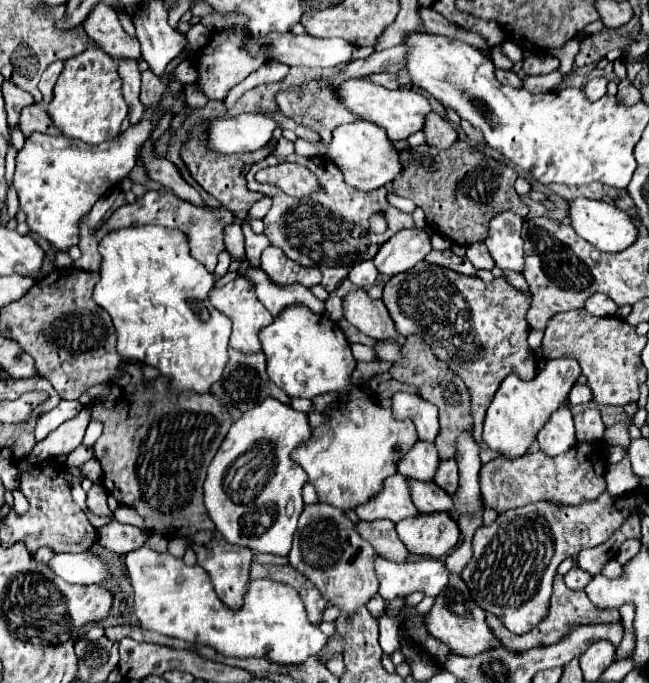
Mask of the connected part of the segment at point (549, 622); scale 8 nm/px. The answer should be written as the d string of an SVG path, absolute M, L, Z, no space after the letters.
M556 574L554 578L554 594L552 594L552 600L550 600L550 612L548 612L548 618L544 618L544 622L540 622L540 626L532 628L528 634L522 634L522 636L516 636L516 634L510 634L510 630L504 628L504 624L500 622L500 618L496 618L494 614L486 614L486 622L488 626L494 630L494 634L500 638L500 642L504 642L506 648L510 648L512 652L526 652L530 648L538 648L538 646L550 646L550 644L556 644L564 638L566 634L566 628L570 624L598 624L598 622L618 622L620 620L620 612L618 610L594 610L594 606L588 602L588 596L586 592L576 592L576 590L568 590L566 584L564 584L564 576Z

